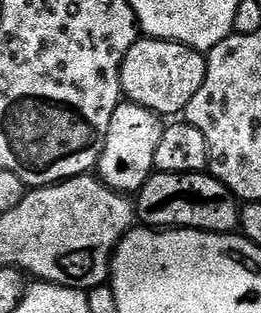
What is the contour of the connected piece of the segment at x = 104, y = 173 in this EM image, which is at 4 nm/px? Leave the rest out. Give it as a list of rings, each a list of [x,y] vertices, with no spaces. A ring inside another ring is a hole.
[[[121,101],[118,109],[114,109],[114,117],[106,133],[106,145],[98,164],[100,182],[121,193],[139,193],[142,185],[146,185],[148,178],[156,171],[154,153],[158,153],[158,141],[162,141],[165,126],[165,120],[150,109]]]

